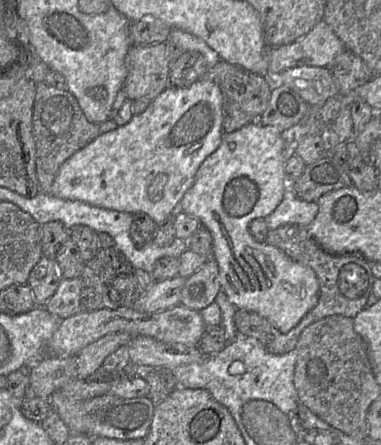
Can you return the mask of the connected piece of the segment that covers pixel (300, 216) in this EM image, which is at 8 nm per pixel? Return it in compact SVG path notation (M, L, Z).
M291 184L285 189L280 204L264 218L269 230L285 224L308 226L316 217L318 204L316 201L306 201L296 196Z

